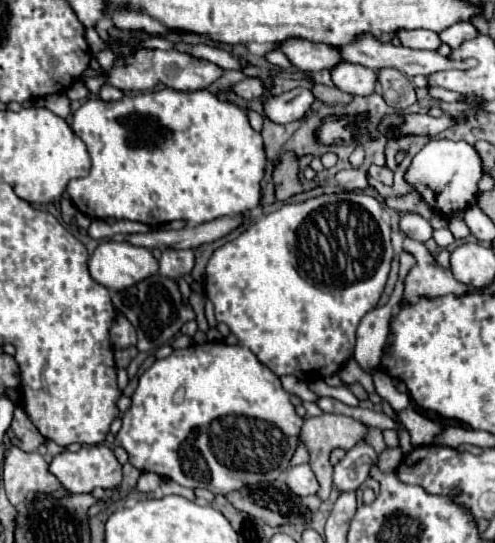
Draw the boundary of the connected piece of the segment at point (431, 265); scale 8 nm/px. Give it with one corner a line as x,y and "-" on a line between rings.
405,238
403,250
411,252
417,258
417,266
411,268
409,276
405,278
405,292
403,300
415,302
421,296
435,298
435,296
445,296
445,294
467,294
469,286
457,282
451,274
449,268
441,268
433,254
417,240

